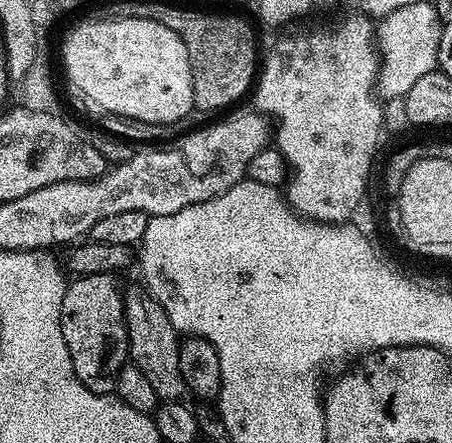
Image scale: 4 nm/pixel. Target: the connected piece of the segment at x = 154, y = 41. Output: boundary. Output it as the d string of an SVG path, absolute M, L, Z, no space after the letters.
M106 17L107 19L91 19L88 23L79 23L67 35L67 40L63 43L63 67L67 70L67 79L88 99L91 103L96 103L100 107L100 112L109 115L119 115L123 119L133 119L137 123L162 123L164 125L179 125L179 122L192 113L194 103L193 73L190 72L189 53L186 52L185 41L173 33L172 29L165 29L165 25L158 24L157 21L148 19L138 19L129 17L128 19L117 19Z

